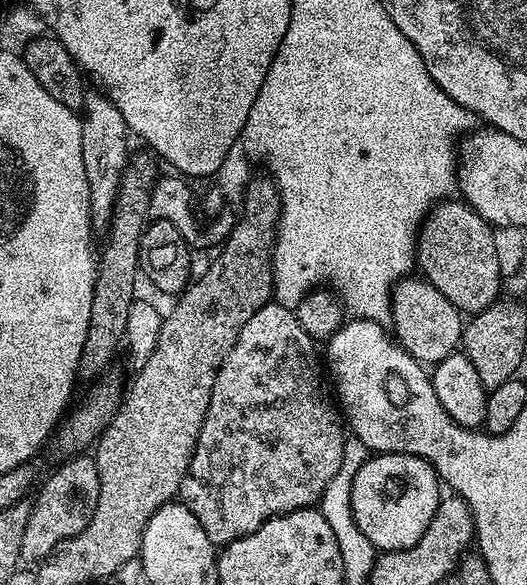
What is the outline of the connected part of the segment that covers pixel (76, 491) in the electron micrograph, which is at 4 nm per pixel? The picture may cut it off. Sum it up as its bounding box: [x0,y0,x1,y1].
[20,453,98,564]

